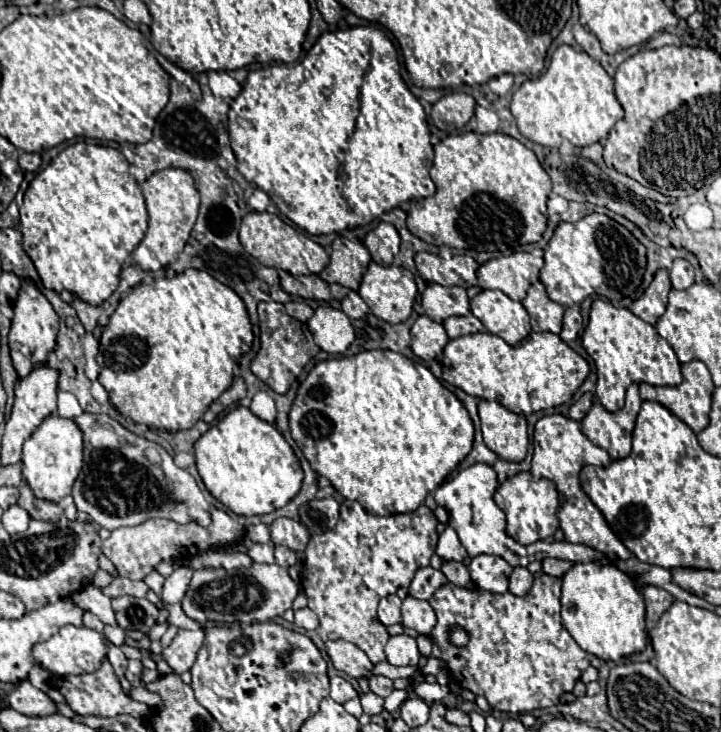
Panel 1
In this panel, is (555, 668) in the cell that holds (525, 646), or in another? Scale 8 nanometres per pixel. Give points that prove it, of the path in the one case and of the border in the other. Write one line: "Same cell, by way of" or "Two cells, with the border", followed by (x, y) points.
Same cell, by way of (544, 653), (558, 661)

